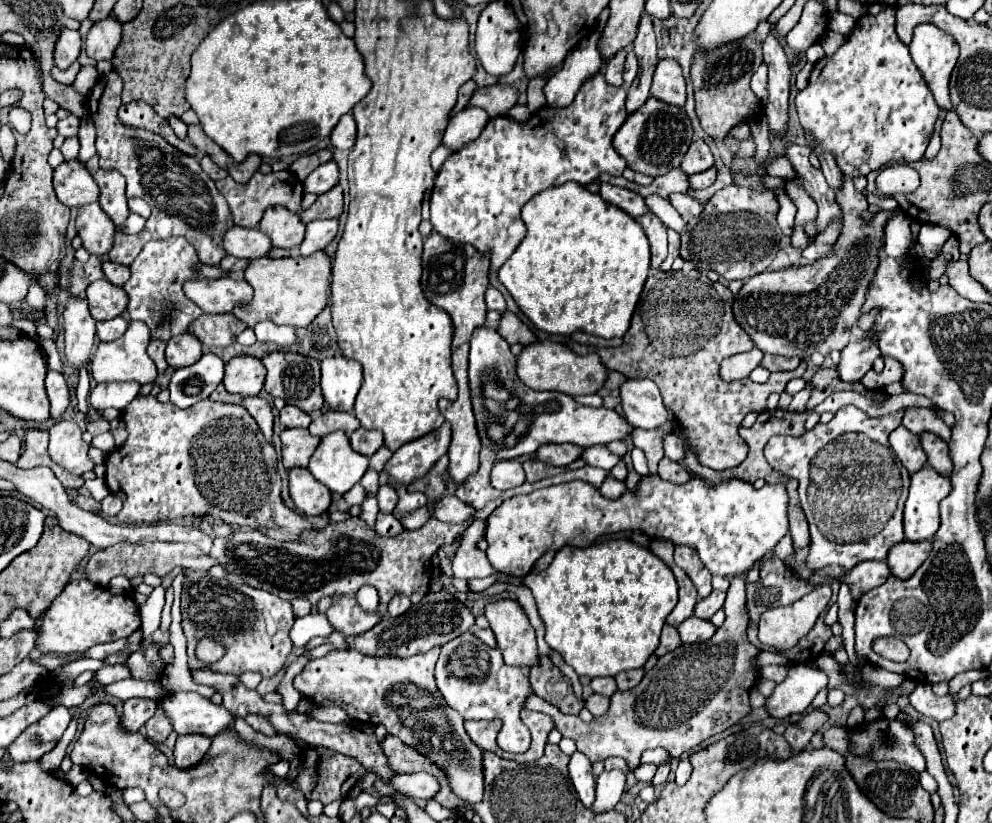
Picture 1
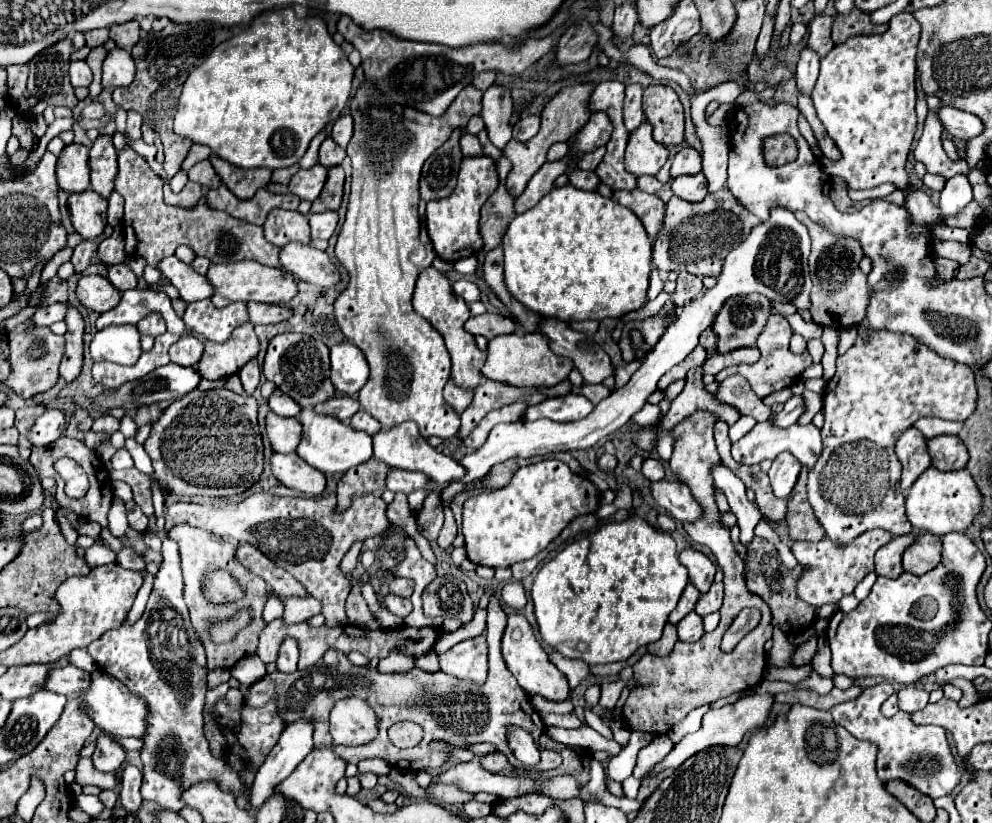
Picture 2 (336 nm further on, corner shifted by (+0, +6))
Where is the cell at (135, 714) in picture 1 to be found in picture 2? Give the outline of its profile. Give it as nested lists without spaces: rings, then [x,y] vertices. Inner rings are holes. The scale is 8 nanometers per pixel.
[[[100,735],[96,739],[96,751],[92,755],[92,761],[98,771],[104,771],[104,773],[116,771],[124,763],[124,757],[126,757],[126,751],[116,739],[112,739],[112,735]]]

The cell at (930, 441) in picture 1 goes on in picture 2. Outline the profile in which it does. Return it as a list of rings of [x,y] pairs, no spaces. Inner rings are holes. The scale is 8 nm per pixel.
[[[938,435],[928,441],[932,465],[940,471],[958,471],[968,463],[968,451],[958,435]]]

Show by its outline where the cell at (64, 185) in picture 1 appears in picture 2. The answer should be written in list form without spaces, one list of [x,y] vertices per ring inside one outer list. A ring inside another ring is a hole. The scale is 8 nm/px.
[[[72,143],[66,145],[58,157],[56,179],[66,193],[80,193],[90,187],[90,163],[88,147]]]

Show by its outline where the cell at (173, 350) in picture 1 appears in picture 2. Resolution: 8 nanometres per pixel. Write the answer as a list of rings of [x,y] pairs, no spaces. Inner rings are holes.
[[[184,335],[170,347],[170,361],[176,365],[192,367],[200,361],[202,351],[204,351],[204,343],[200,339]]]

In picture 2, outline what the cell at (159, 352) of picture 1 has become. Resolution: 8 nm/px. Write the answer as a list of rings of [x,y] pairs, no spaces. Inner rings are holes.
[[[150,313],[150,315],[148,315],[148,317],[144,317],[136,327],[138,327],[138,331],[140,331],[142,335],[158,337],[158,335],[164,335],[164,333],[166,333],[164,319],[162,319],[158,313]]]

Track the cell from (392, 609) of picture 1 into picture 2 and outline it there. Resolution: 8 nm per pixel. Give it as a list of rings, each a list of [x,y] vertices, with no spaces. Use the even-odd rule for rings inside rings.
[[[396,577],[390,581],[390,593],[398,595],[398,597],[410,597],[412,591],[414,591],[414,583],[410,579]]]

